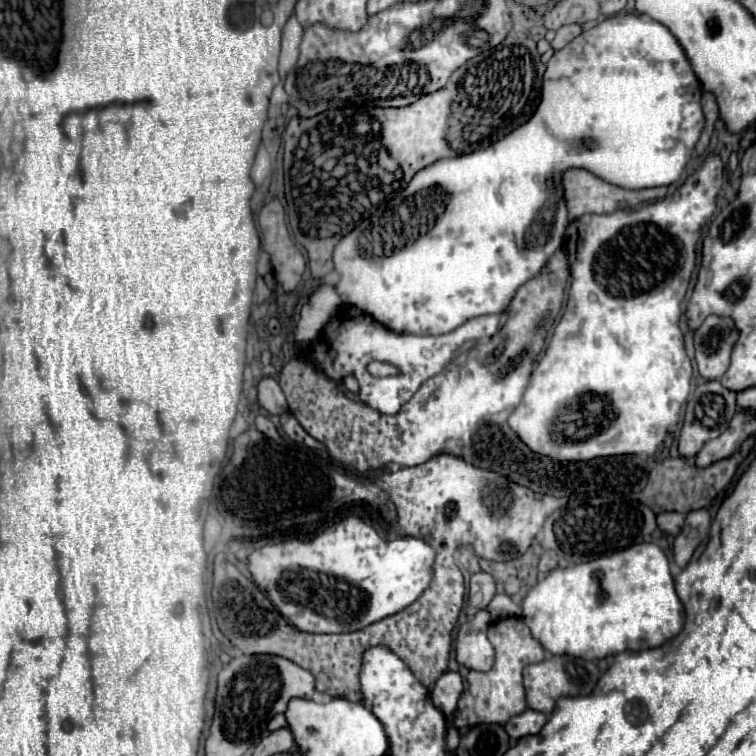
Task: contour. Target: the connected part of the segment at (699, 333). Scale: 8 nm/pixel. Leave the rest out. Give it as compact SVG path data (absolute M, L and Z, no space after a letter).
M709 316L693 334L697 370L705 380L719 380L729 368L729 354L737 330L729 318Z

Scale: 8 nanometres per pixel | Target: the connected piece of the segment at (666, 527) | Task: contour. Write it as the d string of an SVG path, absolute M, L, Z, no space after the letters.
M661 512L657 514L657 526L667 534L679 534L681 526L685 524L685 516L679 512Z

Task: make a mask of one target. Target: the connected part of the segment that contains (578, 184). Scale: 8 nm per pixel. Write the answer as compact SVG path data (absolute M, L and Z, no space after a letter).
M571 168L563 172L563 180L561 180L563 192L565 192L565 204L569 210L569 220L575 220L583 214L595 212L595 214L605 214L605 212L615 212L617 208L633 208L637 204L649 202L649 200L657 200L663 198L667 188L645 188L645 190L621 190L613 184L607 184L605 180L597 178L595 174L581 170L581 168Z

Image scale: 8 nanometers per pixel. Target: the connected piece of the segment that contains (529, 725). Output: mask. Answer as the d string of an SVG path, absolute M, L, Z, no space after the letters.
M525 710L519 716L513 716L507 724L505 730L509 734L511 740L519 740L523 736L531 736L531 734L539 734L539 730L543 728L543 724L547 722L547 716L535 710Z

